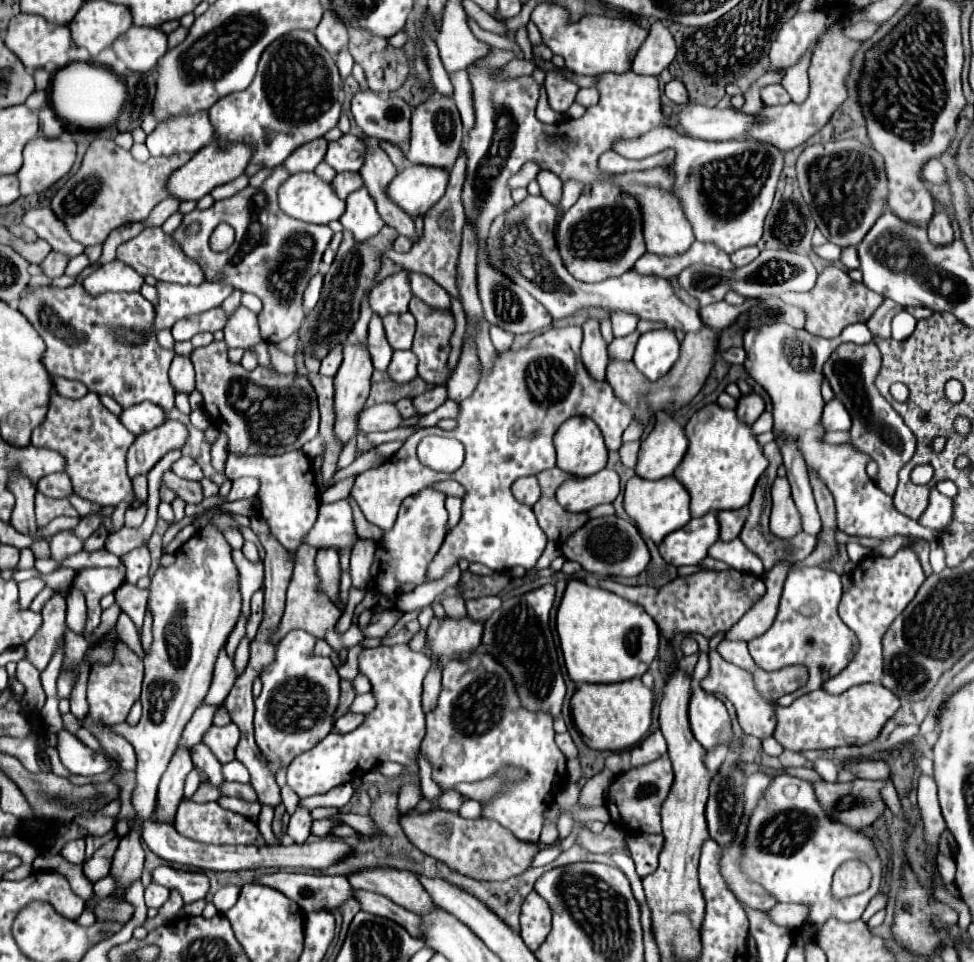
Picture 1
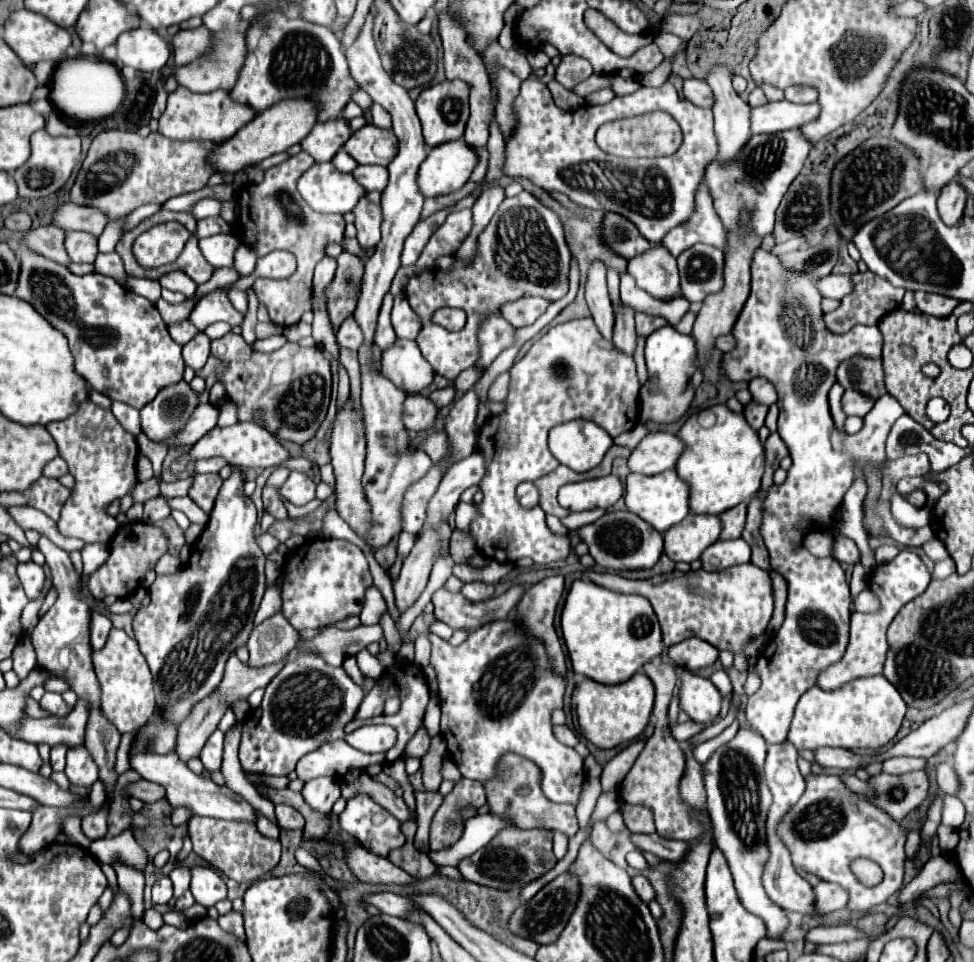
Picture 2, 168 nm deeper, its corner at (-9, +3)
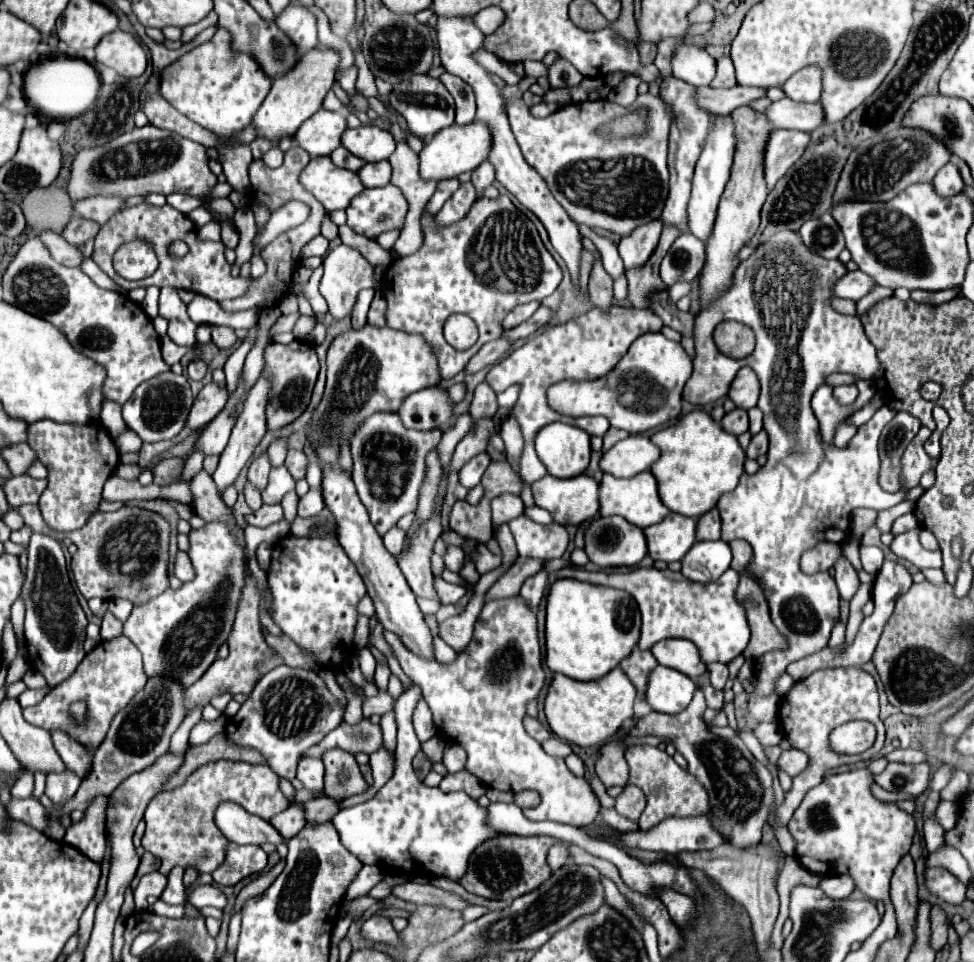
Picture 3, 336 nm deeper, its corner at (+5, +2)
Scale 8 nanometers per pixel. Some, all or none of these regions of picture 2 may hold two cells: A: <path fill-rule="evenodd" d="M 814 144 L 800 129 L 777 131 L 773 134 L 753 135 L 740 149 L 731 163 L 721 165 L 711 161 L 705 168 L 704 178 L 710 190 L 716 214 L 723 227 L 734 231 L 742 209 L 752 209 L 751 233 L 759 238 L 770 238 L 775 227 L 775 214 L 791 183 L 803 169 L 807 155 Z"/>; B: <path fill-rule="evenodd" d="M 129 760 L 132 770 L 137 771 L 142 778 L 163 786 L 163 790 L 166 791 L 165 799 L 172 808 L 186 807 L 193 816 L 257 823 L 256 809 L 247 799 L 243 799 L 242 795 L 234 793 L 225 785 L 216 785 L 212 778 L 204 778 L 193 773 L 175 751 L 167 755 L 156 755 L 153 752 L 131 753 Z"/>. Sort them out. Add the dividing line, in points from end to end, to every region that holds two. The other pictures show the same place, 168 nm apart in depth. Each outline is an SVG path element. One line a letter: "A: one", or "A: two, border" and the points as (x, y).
A: one
B: one

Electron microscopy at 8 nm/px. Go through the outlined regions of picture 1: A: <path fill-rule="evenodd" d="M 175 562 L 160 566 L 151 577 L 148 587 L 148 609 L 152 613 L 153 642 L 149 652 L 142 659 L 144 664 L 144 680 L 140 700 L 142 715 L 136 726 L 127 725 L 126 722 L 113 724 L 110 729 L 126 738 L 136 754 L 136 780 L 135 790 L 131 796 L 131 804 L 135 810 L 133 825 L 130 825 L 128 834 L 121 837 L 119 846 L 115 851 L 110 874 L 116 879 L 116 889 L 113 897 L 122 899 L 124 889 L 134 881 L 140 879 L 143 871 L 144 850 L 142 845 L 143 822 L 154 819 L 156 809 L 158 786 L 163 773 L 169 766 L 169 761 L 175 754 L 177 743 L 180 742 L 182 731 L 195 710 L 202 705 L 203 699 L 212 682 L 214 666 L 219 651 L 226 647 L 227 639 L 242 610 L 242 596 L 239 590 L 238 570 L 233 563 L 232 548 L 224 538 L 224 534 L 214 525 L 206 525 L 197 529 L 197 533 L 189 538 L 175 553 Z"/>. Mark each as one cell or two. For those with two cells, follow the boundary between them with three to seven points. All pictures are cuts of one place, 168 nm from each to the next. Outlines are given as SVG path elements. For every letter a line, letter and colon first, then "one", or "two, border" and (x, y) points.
A: one

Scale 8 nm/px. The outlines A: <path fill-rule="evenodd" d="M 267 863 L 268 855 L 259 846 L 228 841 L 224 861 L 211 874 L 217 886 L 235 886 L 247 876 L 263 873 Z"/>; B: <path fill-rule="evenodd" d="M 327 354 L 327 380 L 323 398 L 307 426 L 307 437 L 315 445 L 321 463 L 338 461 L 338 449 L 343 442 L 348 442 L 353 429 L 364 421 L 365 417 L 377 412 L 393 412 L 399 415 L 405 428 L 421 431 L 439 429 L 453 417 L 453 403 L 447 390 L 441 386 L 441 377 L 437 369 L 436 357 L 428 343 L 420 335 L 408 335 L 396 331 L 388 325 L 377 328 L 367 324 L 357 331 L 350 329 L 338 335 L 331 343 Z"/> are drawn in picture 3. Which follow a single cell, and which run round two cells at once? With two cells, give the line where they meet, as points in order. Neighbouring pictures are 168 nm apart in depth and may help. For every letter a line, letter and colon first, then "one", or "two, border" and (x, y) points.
A: one
B: two, border (439, 384), (423, 387), (410, 393), (401, 402), (397, 412)

